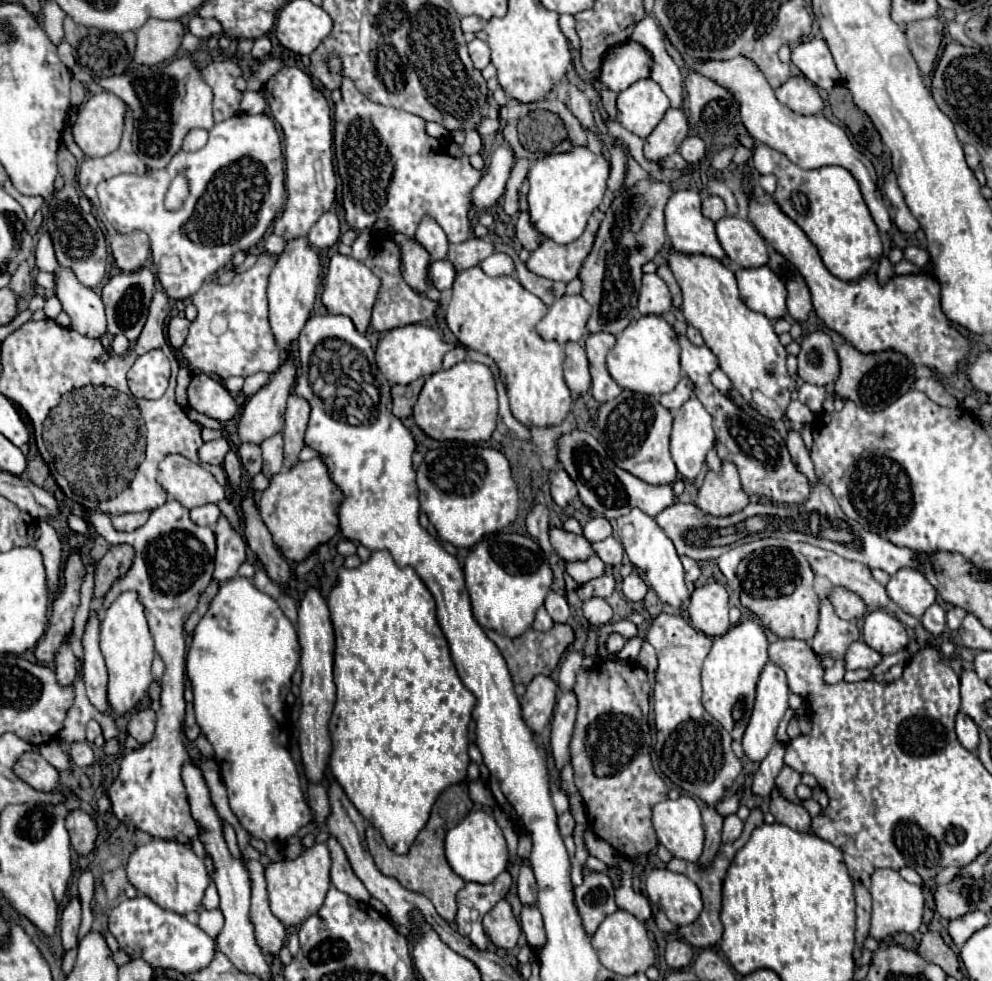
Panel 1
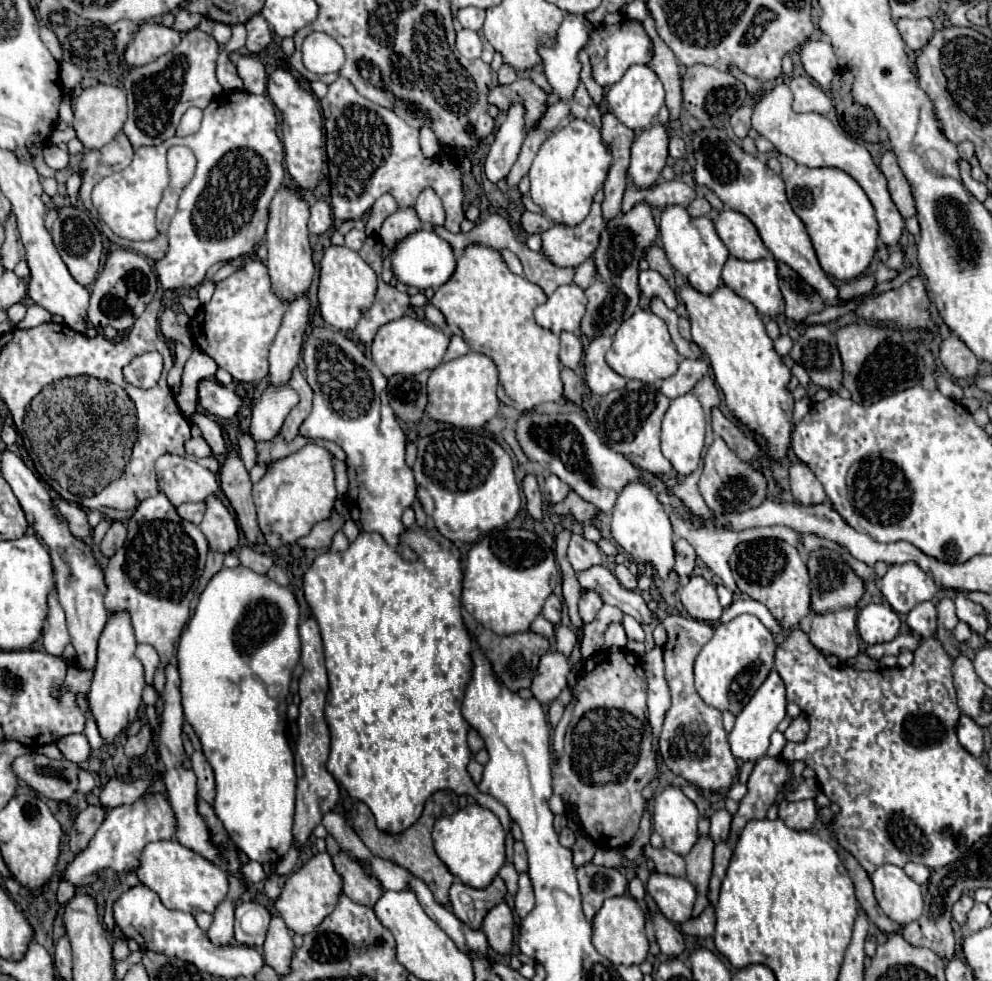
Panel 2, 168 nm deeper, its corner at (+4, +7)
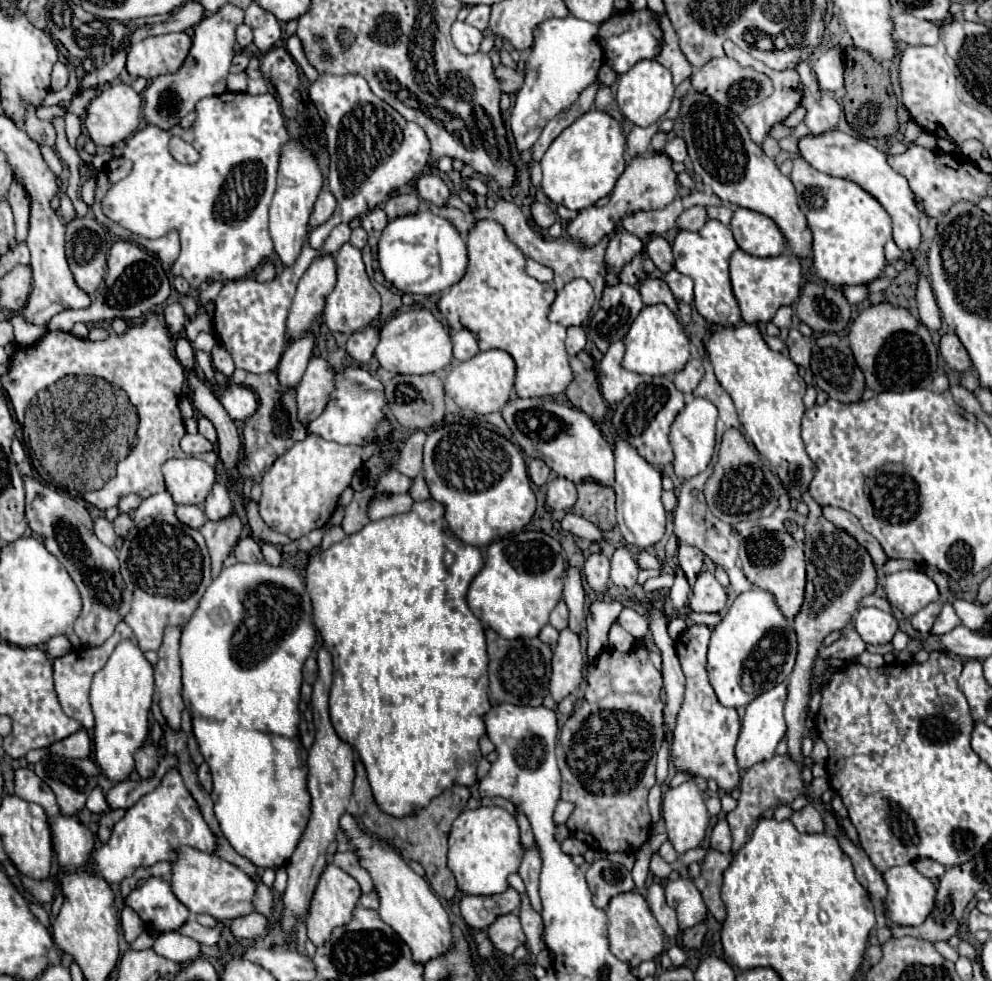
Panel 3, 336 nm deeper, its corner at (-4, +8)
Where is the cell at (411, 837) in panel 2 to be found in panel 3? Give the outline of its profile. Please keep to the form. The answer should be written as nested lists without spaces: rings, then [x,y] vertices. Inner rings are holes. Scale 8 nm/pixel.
[[[356,757],[354,801],[358,805],[358,815],[356,815],[358,823],[362,825],[362,829],[366,829],[366,833],[374,833],[374,837],[382,837],[382,841],[394,841],[394,845],[398,845],[398,853],[402,853],[404,859],[418,861],[424,867],[426,879],[430,883],[430,887],[434,889],[434,893],[440,899],[446,899],[446,901],[450,901],[456,895],[456,891],[458,891],[456,879],[454,879],[452,871],[446,865],[446,831],[448,831],[446,827],[450,827],[452,819],[456,819],[464,811],[468,797],[470,797],[468,787],[454,785],[444,795],[432,799],[432,803],[426,809],[420,809],[414,815],[410,815],[410,817],[406,815],[402,819],[394,819],[394,817],[390,817],[390,815],[386,815],[386,813],[382,813],[378,809],[378,805],[376,805],[376,801],[372,797],[368,779],[366,779],[366,771],[364,771],[362,763]],[[444,821],[448,821],[448,823],[444,823]]]

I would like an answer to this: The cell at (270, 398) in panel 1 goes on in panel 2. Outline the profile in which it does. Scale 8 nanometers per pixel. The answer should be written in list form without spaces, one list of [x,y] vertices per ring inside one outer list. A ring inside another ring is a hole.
[[[302,294],[288,304],[276,338],[270,346],[270,382],[286,382],[298,364],[306,328],[310,322],[310,298]]]

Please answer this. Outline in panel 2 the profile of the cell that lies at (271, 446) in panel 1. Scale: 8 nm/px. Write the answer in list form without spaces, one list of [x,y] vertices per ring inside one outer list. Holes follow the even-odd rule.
[[[270,384],[252,408],[250,434],[254,440],[270,440],[282,428],[286,414],[298,404],[296,390],[286,384]]]

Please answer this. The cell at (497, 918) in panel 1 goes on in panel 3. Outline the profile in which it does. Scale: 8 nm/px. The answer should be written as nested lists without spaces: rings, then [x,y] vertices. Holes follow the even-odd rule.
[[[514,913],[502,915],[498,917],[490,927],[488,927],[488,935],[494,943],[494,947],[498,951],[502,951],[504,955],[512,955],[514,949],[522,943],[526,943],[524,931],[520,927],[520,919]]]

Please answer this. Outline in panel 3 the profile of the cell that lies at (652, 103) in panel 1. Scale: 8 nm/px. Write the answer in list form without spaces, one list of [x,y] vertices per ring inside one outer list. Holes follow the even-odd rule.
[[[638,61],[628,73],[620,75],[618,89],[616,89],[616,103],[620,101],[620,111],[626,119],[630,119],[638,127],[648,127],[656,123],[670,107],[674,97],[674,83],[672,75],[666,67],[658,61]]]

